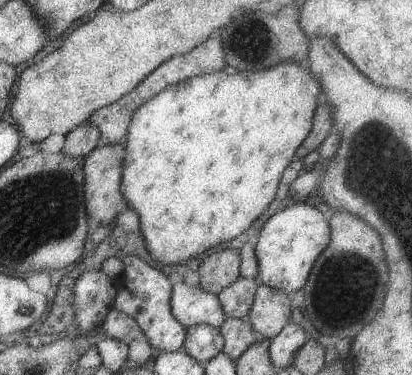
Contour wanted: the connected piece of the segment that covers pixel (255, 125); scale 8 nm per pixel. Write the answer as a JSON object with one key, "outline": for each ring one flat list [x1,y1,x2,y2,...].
{"outline":[[282,62,257,72,238,71,234,75,226,75,226,70,220,70,192,76,158,92,131,115,123,140,125,157,119,192,125,199,127,207,137,213,140,234,145,239,148,253,155,262,165,266,182,265,190,258,240,235,260,215,260,211,266,209,274,197,282,171,292,161,295,149,310,129,316,107,316,97,319,93,319,83,310,75,310,72,305,71,294,62]]}

